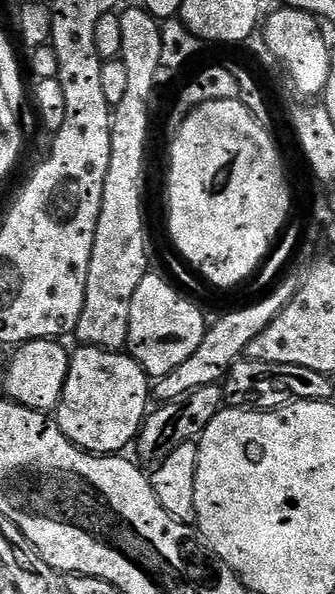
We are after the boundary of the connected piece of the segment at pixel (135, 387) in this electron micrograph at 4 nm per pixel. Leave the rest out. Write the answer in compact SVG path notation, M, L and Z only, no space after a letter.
M81 345L72 350L69 358L69 374L55 420L63 435L80 449L98 455L117 455L138 440L150 408L149 397L151 401L151 378L128 352Z

